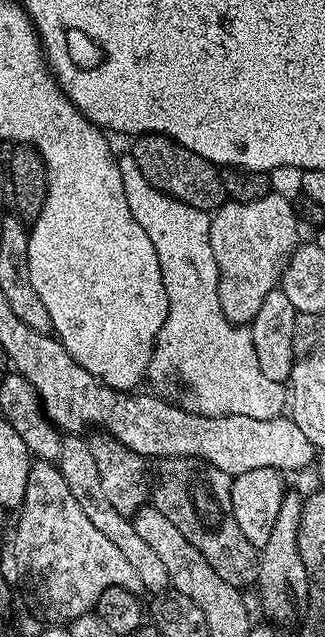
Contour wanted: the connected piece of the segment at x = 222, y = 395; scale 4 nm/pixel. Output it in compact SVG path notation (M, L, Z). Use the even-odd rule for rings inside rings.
M131 154L118 155L117 165L123 178L123 194L127 194L127 206L131 206L135 222L147 230L147 238L151 238L151 246L155 246L155 254L159 254L159 266L169 303L167 318L159 330L153 357L149 360L148 387L156 395L164 396L170 402L179 401L182 408L197 412L200 416L246 416L270 420L282 415L287 408L286 385L271 382L271 378L263 374L255 354L252 331L230 322L219 306L219 270L215 254L211 254L210 213L187 206L187 202L179 202L174 196L168 196L166 192L151 186L151 182L143 178Z

